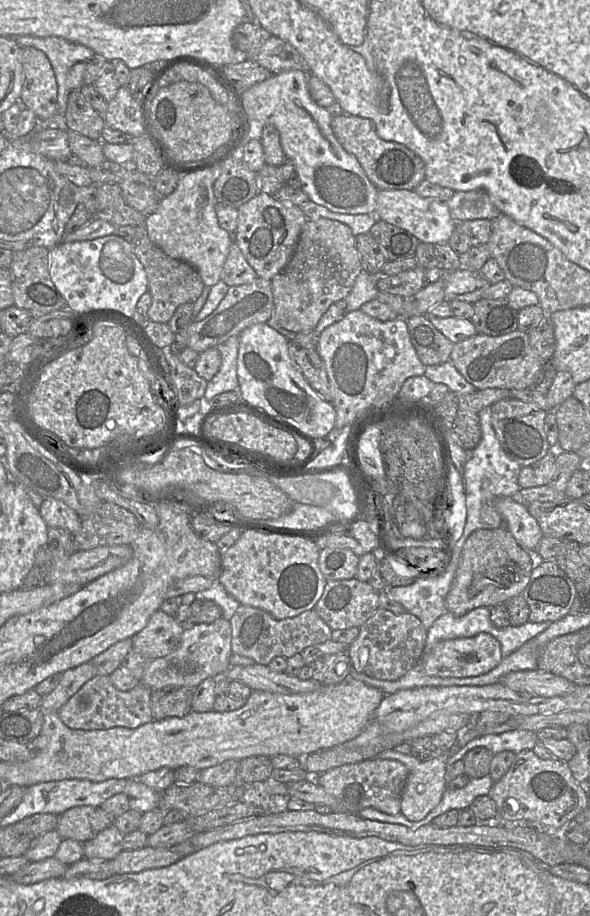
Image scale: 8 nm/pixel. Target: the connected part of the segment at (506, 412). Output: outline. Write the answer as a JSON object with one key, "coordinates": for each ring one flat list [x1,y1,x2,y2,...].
{"coordinates":[[508,398,491,406,491,423,496,437,506,455,521,467,531,465,543,458,549,451,545,431,547,412,535,403]]}

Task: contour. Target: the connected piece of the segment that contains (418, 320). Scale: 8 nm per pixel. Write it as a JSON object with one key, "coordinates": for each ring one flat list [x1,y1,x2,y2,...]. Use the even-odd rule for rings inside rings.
{"coordinates":[[426,315,412,316,406,321,411,343,425,366,450,360,454,344,433,326]]}

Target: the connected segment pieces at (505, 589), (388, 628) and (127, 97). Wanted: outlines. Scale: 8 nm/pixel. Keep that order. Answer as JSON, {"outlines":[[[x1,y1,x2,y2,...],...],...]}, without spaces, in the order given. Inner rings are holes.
{"outlines":[[[477,529,466,539,461,560,445,597,447,611,462,616,477,607,492,607,519,596,536,565,534,555,521,547,508,529]],[[378,607,359,627,358,636,348,647,347,654,351,659,352,669,380,680,399,679,420,660,427,631,420,619,409,612,394,614]],[[128,86,119,87,115,97,108,102,103,117,106,125,131,137,143,135,139,102,133,97]]]}

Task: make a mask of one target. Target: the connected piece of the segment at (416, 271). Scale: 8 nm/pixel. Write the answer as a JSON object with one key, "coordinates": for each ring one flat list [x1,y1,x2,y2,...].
{"coordinates":[[418,266,392,276,383,275,381,270,381,274,378,276,377,288,381,292,405,298,416,294,425,284,426,270]]}

